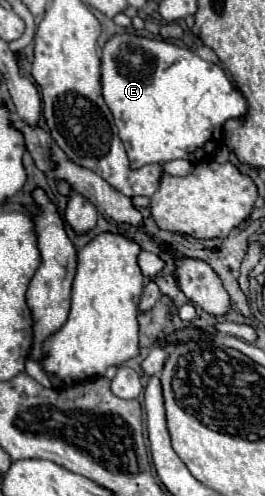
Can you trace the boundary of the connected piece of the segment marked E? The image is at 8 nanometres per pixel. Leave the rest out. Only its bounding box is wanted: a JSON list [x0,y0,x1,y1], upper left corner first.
[100,32,248,168]

